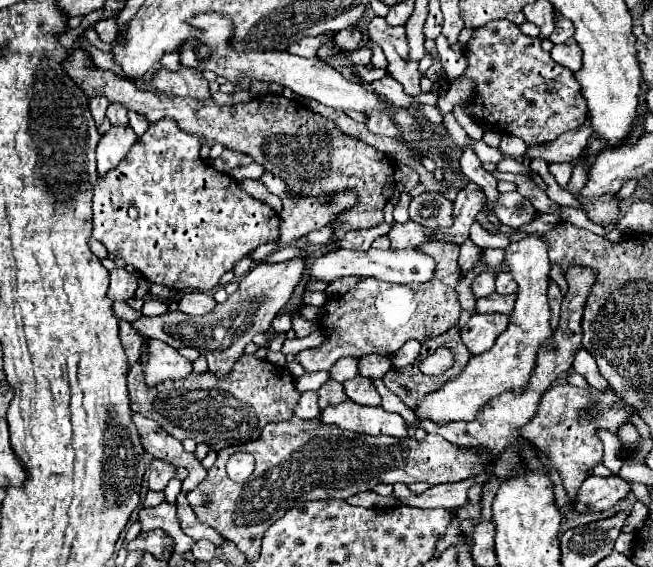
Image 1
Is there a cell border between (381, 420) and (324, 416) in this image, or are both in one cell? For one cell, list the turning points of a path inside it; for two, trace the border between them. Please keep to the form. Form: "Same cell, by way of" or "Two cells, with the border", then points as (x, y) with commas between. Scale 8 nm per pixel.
Same cell, by way of (355, 422)

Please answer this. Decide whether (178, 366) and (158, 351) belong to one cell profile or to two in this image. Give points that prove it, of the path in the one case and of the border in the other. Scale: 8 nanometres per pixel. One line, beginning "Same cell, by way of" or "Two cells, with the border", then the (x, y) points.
Same cell, by way of (165, 368)

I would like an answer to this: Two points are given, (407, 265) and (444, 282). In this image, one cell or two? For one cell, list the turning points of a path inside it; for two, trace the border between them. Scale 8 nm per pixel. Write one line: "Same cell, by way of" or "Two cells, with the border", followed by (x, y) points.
Two cells, with the border (364, 278), (375, 278), (384, 282), (414, 286), (430, 283), (435, 278), (436, 261), (433, 257), (427, 255), (427, 252), (421, 251), (420, 248)

